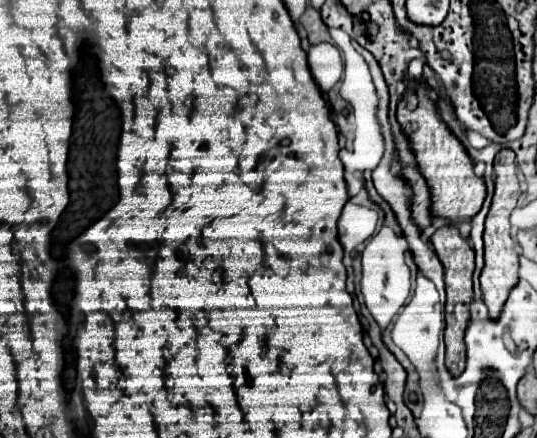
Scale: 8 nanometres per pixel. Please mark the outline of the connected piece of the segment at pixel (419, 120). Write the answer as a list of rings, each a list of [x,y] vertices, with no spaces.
[[[424,81],[418,83],[418,107],[408,109],[404,105],[398,107],[398,121],[404,129],[404,133],[410,137],[412,149],[418,159],[420,173],[424,179],[428,179],[430,191],[432,191],[432,211],[438,217],[446,217],[448,221],[458,219],[472,219],[484,199],[486,199],[486,183],[482,177],[474,173],[474,161],[470,159],[466,147],[456,139],[456,135],[450,131],[450,127],[440,117],[440,111],[436,107],[436,101],[430,97],[432,89],[426,87]]]

